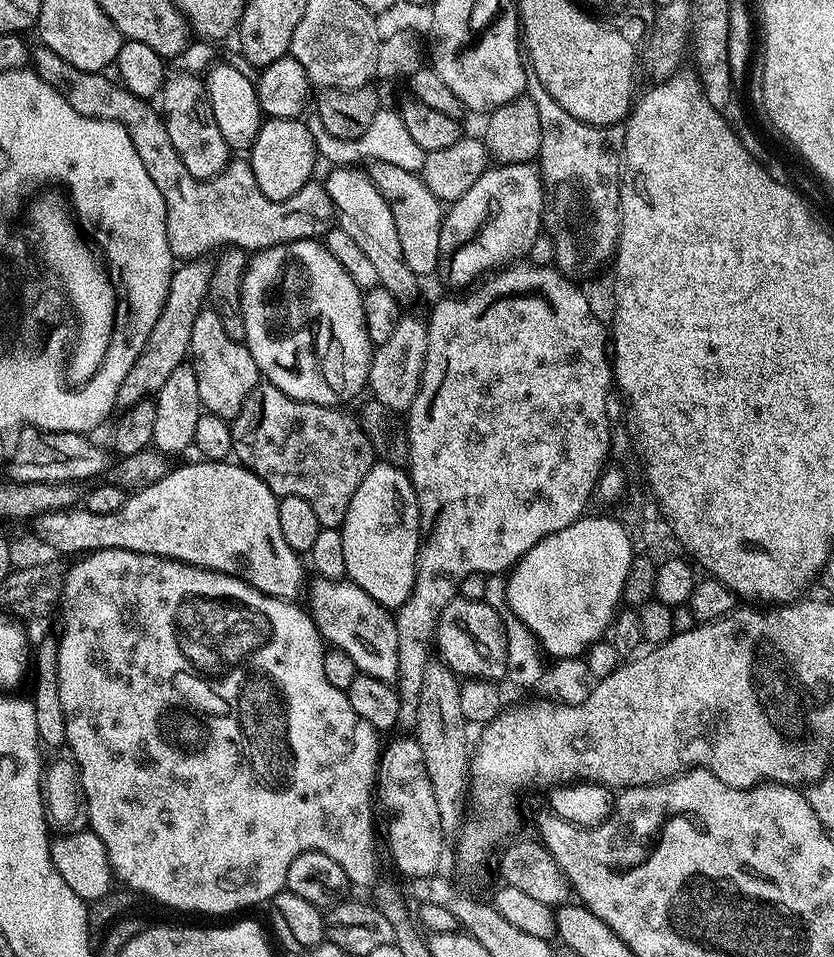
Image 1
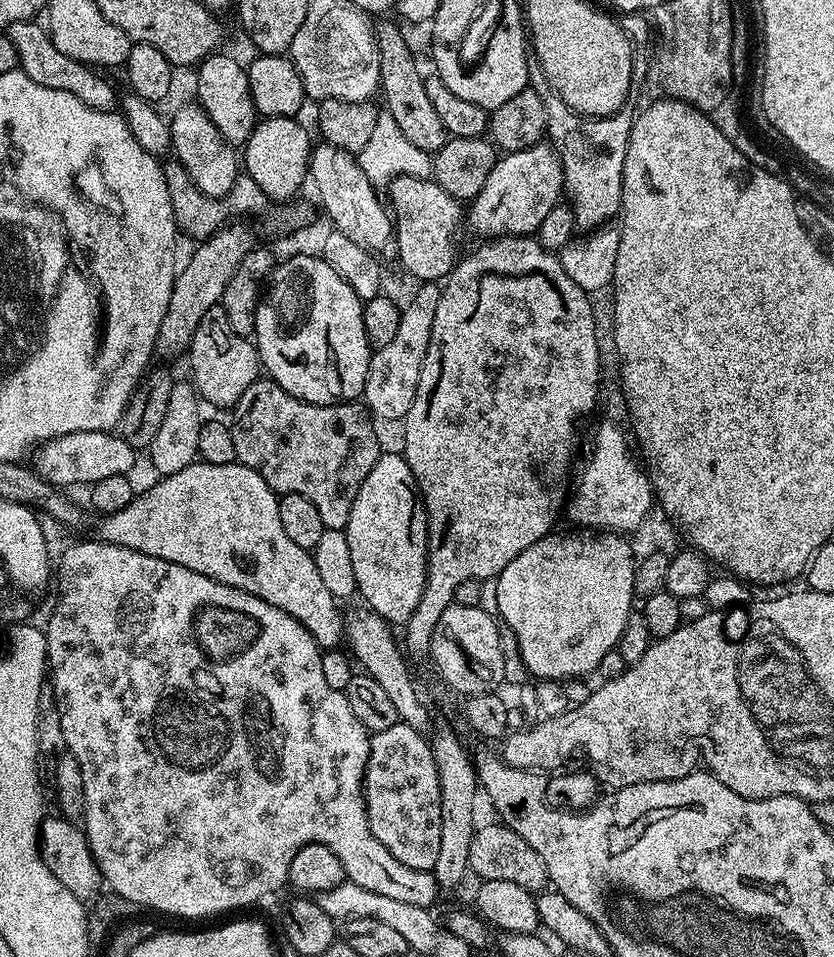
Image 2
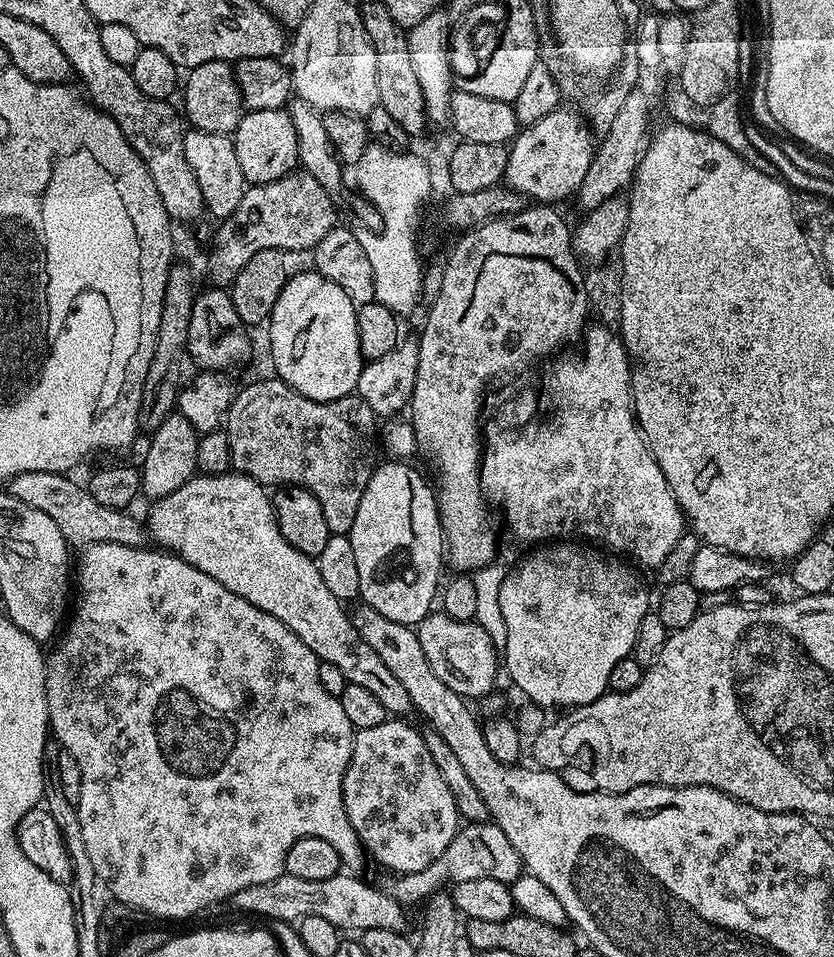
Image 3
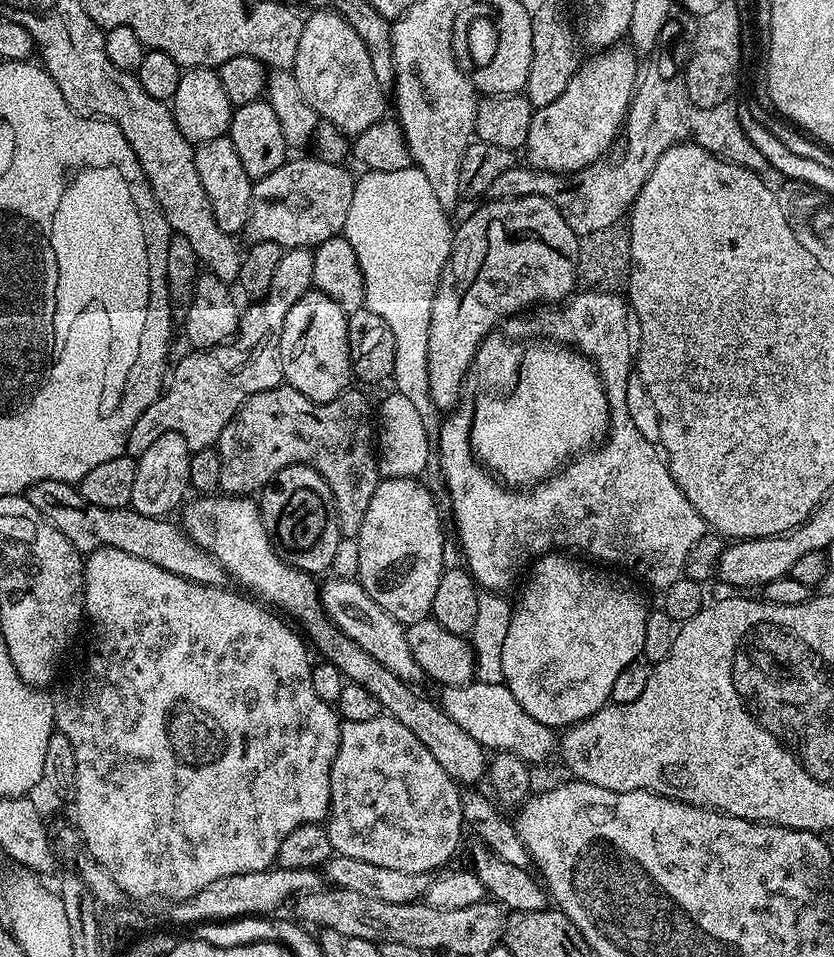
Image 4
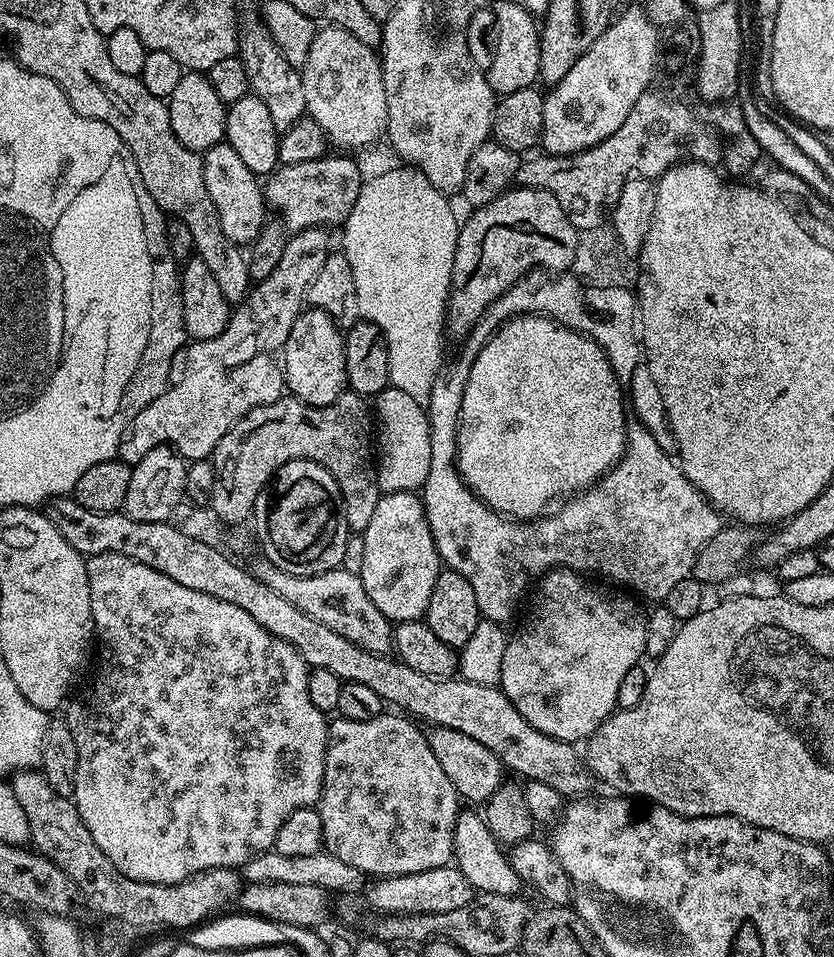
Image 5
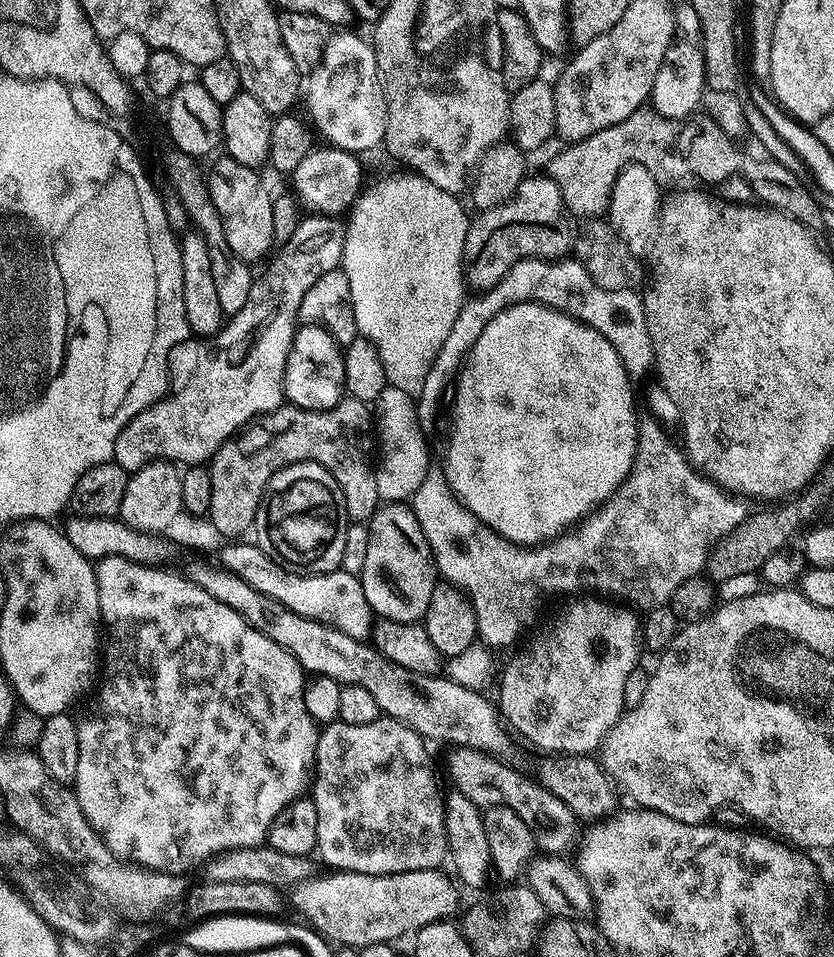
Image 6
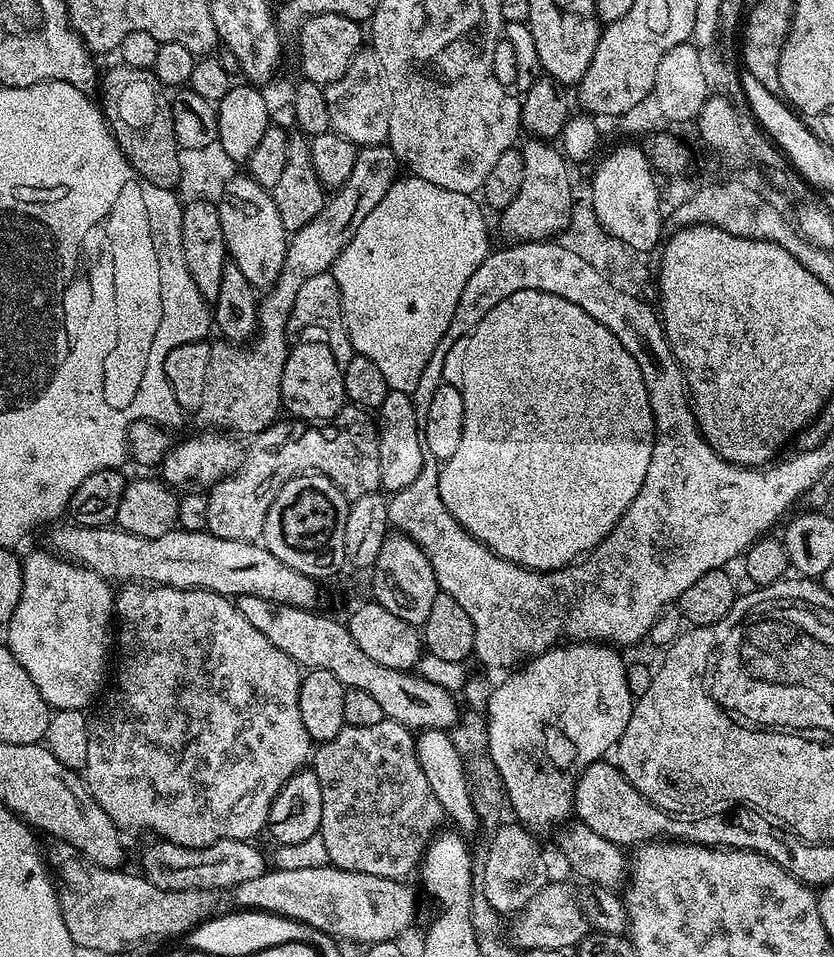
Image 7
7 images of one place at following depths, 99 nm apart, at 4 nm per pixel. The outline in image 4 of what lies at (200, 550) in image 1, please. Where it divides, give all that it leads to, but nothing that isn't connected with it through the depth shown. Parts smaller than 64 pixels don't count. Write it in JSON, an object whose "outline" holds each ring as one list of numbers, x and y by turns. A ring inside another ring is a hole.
{"outline":[[204,494,196,498,193,504,185,503,183,512,182,527,198,547,211,554,233,581,237,580,238,583,253,588,261,601,269,600,264,602,269,605,277,604,272,606,281,613,289,612,314,648,316,643,317,650,321,652,319,655,338,666,345,681,370,690,370,694,378,698,381,709,402,722,402,726,406,726,406,730,410,730,414,738,418,738,422,746,426,746,426,750,430,750,430,754,438,758,438,766,442,766,442,770,446,770,446,774,450,774,457,785,476,786,480,784,480,779,485,779,490,756,484,747,474,738,470,738,470,734,466,734,466,730,462,730,462,726,458,726,454,718,447,716,435,699,427,700,426,697,419,696,416,693,419,691,413,685,386,670,386,666,370,658,370,654,366,654,366,650,362,650,358,642,346,638,346,634,338,631,336,623,324,612,319,600,318,584,312,581,315,580,313,573,303,572,292,564,284,563,283,555,274,547,274,541,262,522,255,499,231,494]]}

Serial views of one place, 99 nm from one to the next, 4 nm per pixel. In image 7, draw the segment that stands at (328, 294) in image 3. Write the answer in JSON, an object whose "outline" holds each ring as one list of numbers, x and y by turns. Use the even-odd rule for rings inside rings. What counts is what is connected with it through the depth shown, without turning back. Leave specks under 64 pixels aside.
{"outline":[[308,340,305,344,300,344,289,351,286,358,286,366,282,370,282,386,280,387,280,402,283,411,289,417,297,420,311,420,319,422,334,418,346,406,344,394,344,373,341,361,336,361,336,356,324,344,319,344,316,340]]}

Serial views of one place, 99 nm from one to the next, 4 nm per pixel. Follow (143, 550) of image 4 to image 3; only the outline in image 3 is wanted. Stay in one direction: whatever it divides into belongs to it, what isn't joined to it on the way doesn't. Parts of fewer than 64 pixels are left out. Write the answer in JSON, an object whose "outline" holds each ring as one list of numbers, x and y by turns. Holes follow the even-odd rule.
{"outline":[[30,470,26,474,18,474,6,485,8,495,18,498,18,502,26,502,26,506,34,506,34,510,42,510,42,514,50,514,54,526,62,530,62,538,76,550,83,550,98,542,114,542,118,546,143,548,150,537,145,521,131,516,131,511,122,508,102,506,98,498,88,493,83,483,75,484,71,475,46,470]]}

